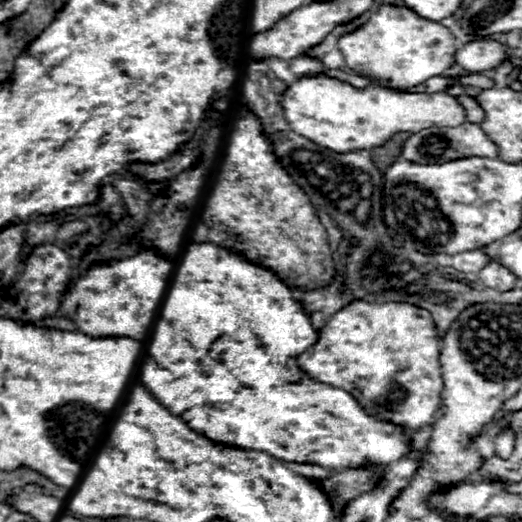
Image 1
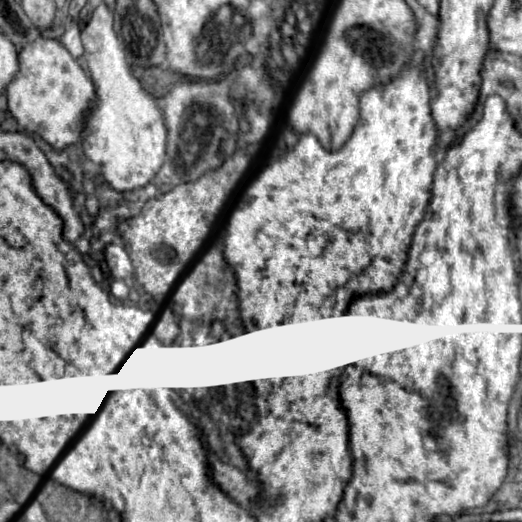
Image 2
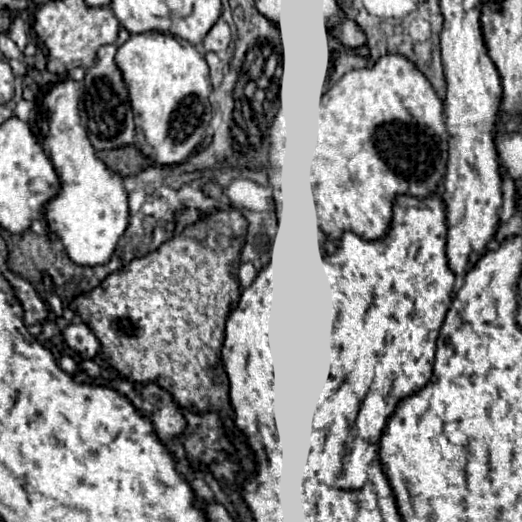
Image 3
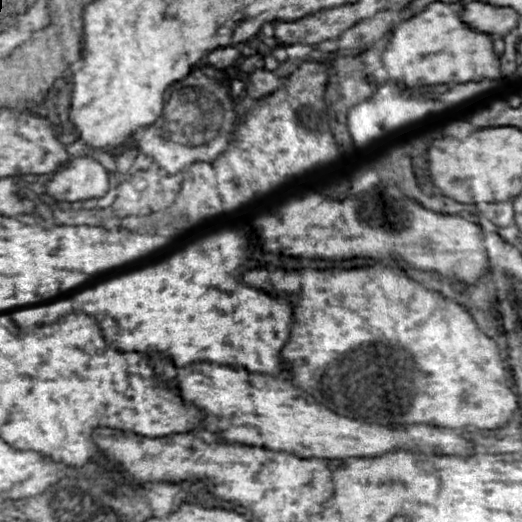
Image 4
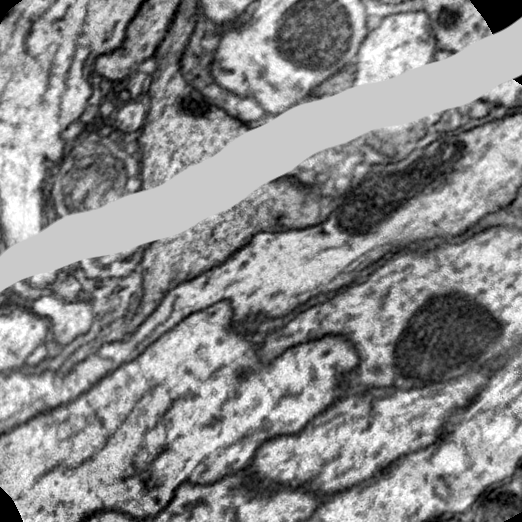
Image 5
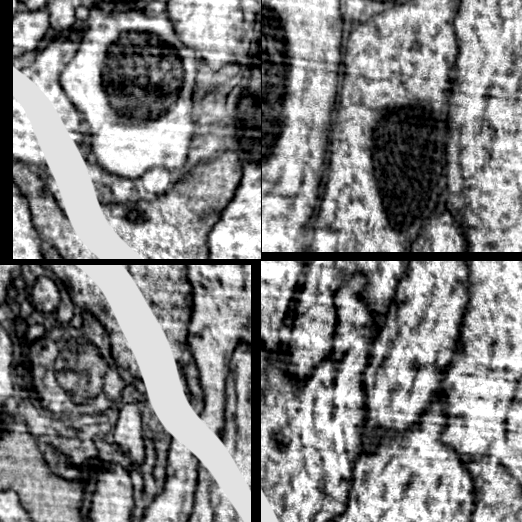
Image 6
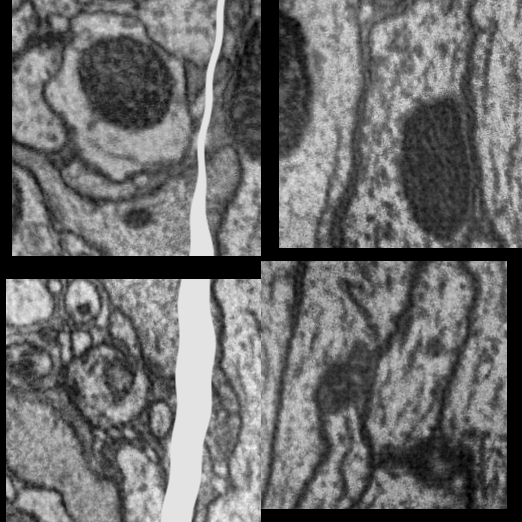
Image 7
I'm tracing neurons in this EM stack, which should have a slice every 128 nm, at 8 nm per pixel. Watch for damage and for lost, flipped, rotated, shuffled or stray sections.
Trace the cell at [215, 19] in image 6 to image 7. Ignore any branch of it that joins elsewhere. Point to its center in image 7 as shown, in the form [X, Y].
[186, 19]

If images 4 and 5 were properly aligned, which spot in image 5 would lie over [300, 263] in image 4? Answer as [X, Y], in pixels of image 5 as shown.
[333, 287]

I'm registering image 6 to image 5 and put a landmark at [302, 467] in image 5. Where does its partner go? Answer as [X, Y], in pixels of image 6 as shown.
[415, 352]

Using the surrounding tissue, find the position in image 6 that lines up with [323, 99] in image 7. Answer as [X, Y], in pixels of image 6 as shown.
[301, 98]

